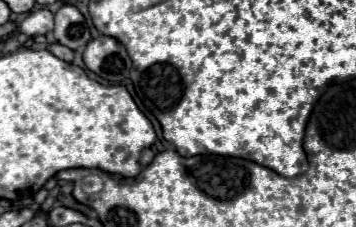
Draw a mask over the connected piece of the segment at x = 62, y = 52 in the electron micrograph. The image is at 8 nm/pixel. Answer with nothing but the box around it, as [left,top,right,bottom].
[47,43,73,63]

